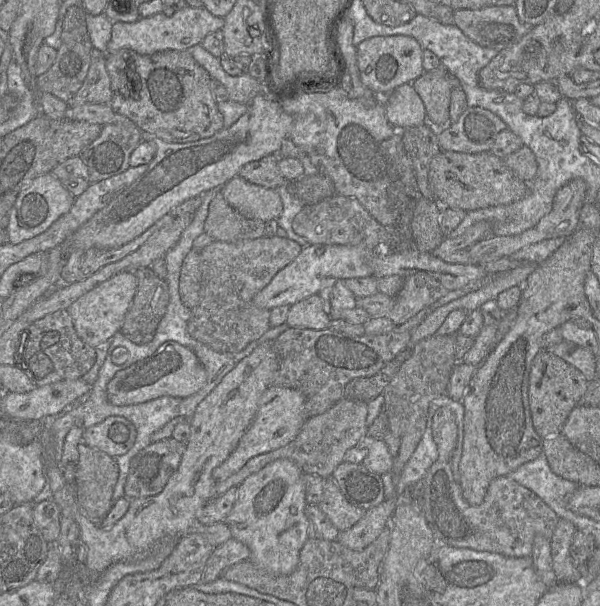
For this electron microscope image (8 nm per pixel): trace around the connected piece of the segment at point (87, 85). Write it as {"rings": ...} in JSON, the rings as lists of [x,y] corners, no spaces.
{"rings":[[[92,48],[91,62],[87,76],[74,97],[67,101],[69,108],[83,104],[110,104],[112,90],[110,77],[106,69],[105,54]]]}

